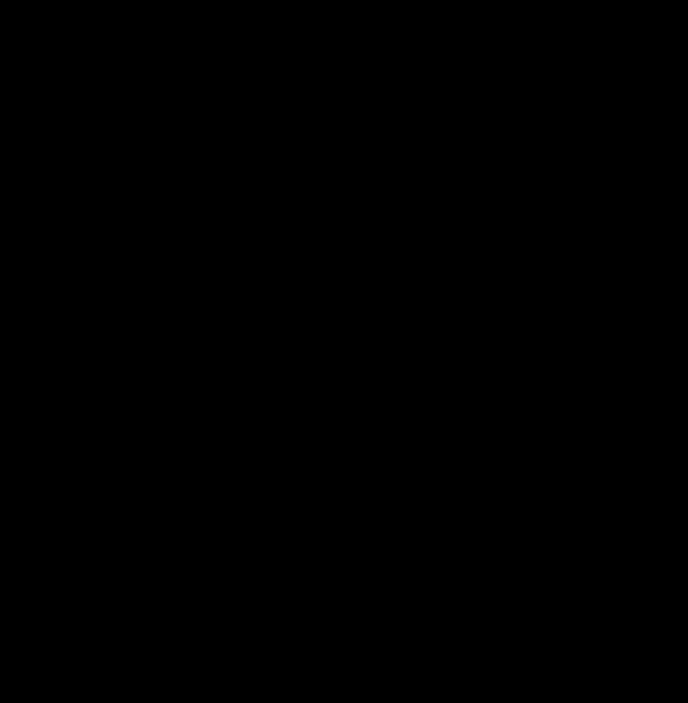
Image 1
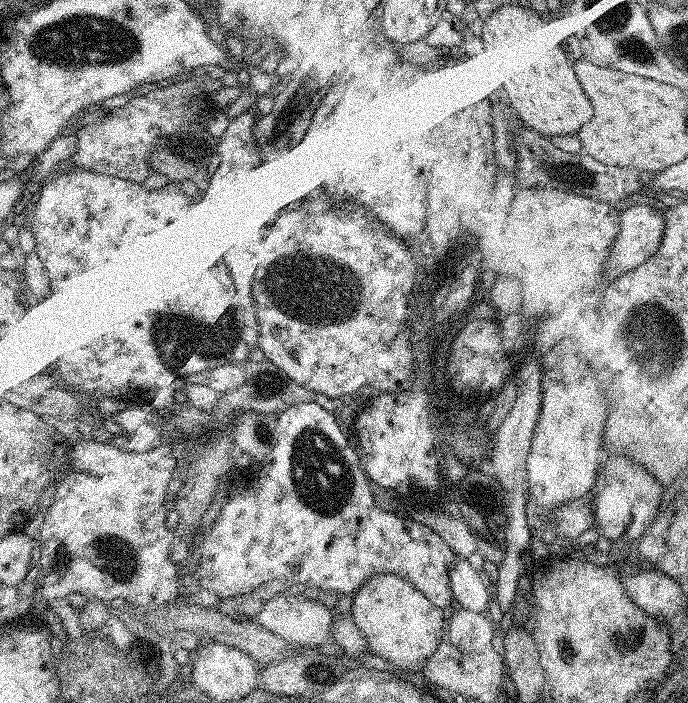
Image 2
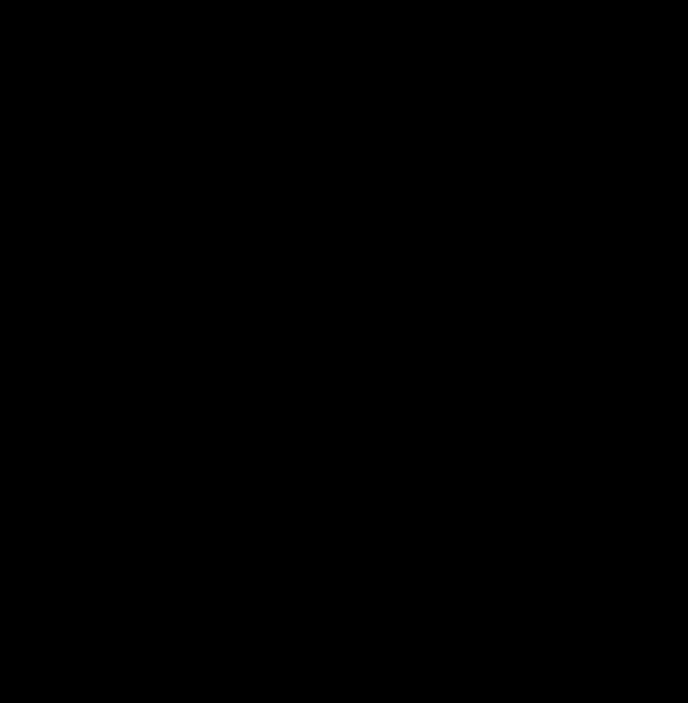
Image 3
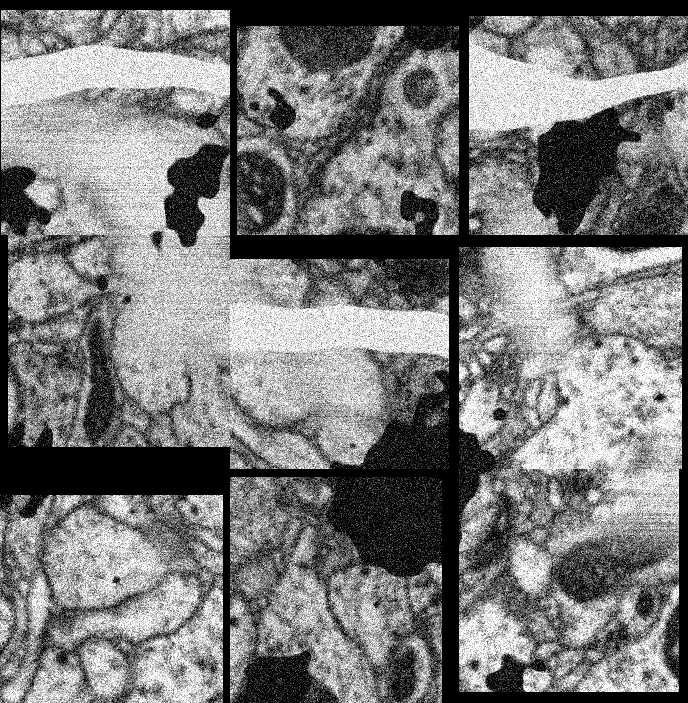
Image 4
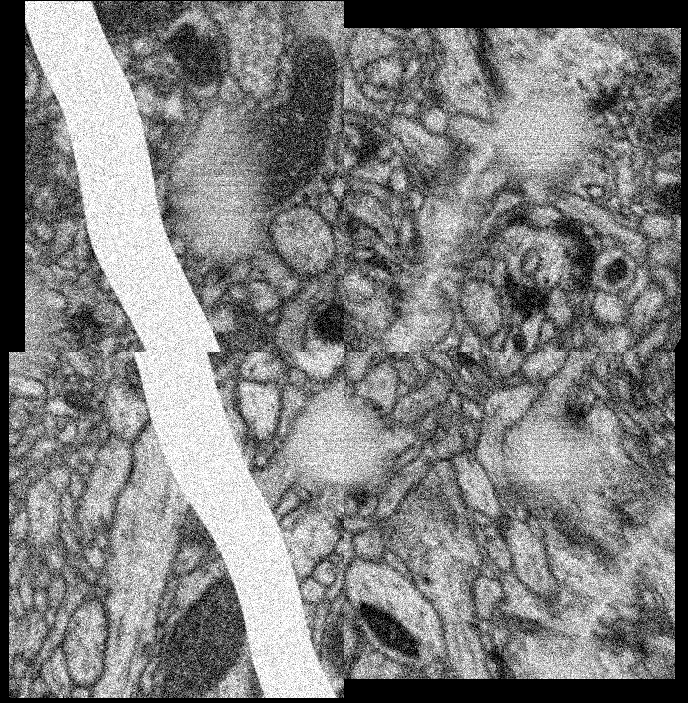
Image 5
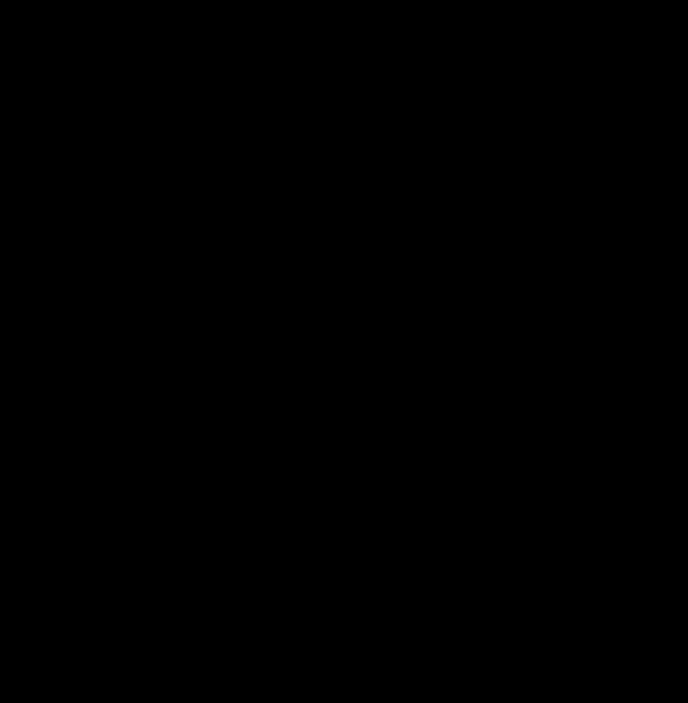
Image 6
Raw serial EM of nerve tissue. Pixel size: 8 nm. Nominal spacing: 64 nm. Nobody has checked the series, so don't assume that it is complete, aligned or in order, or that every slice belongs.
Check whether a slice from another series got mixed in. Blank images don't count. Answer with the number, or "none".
5

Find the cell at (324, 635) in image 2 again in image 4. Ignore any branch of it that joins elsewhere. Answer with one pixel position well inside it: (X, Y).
(197, 96)

